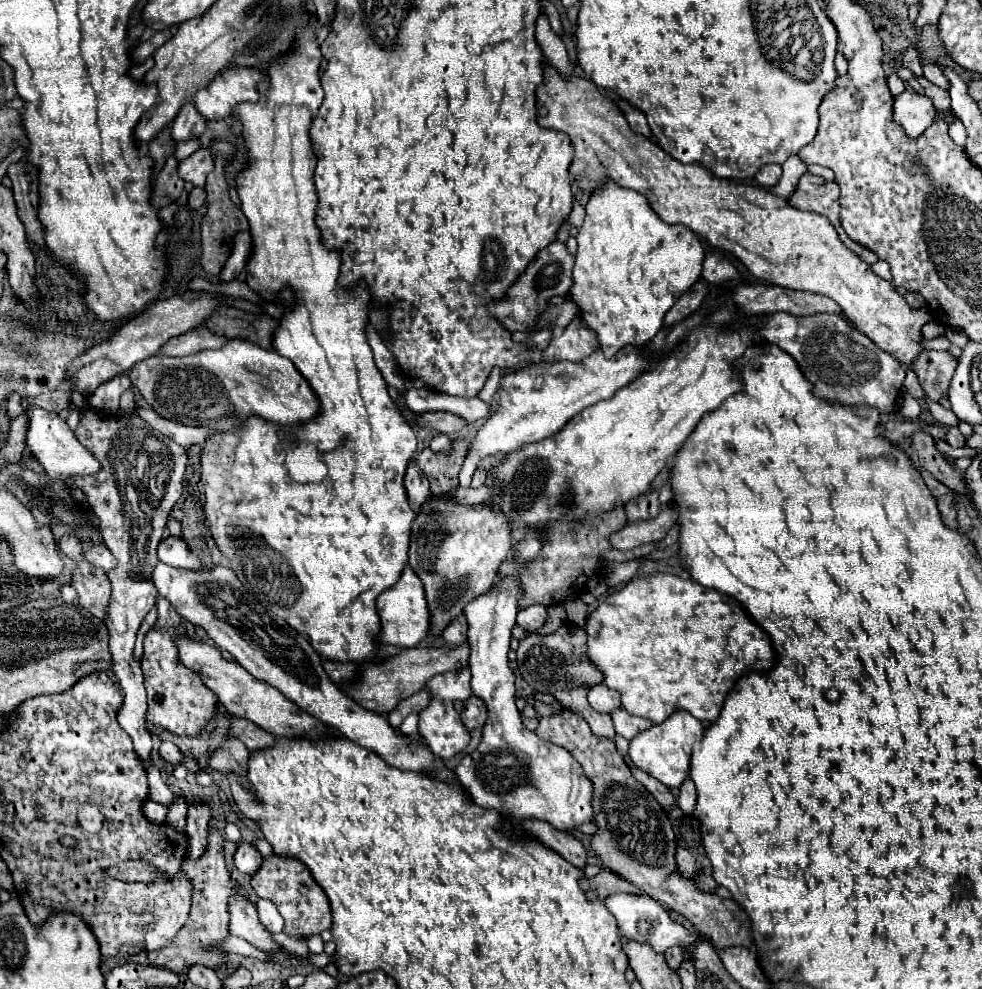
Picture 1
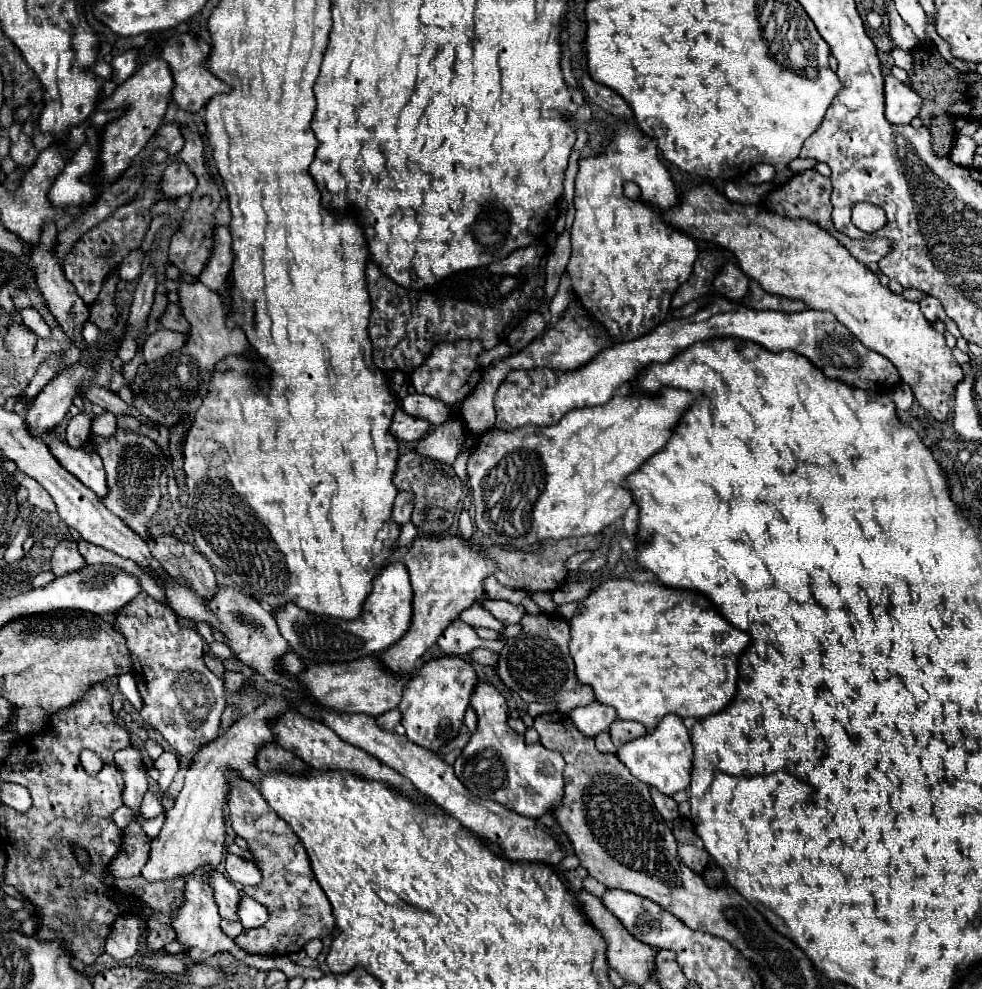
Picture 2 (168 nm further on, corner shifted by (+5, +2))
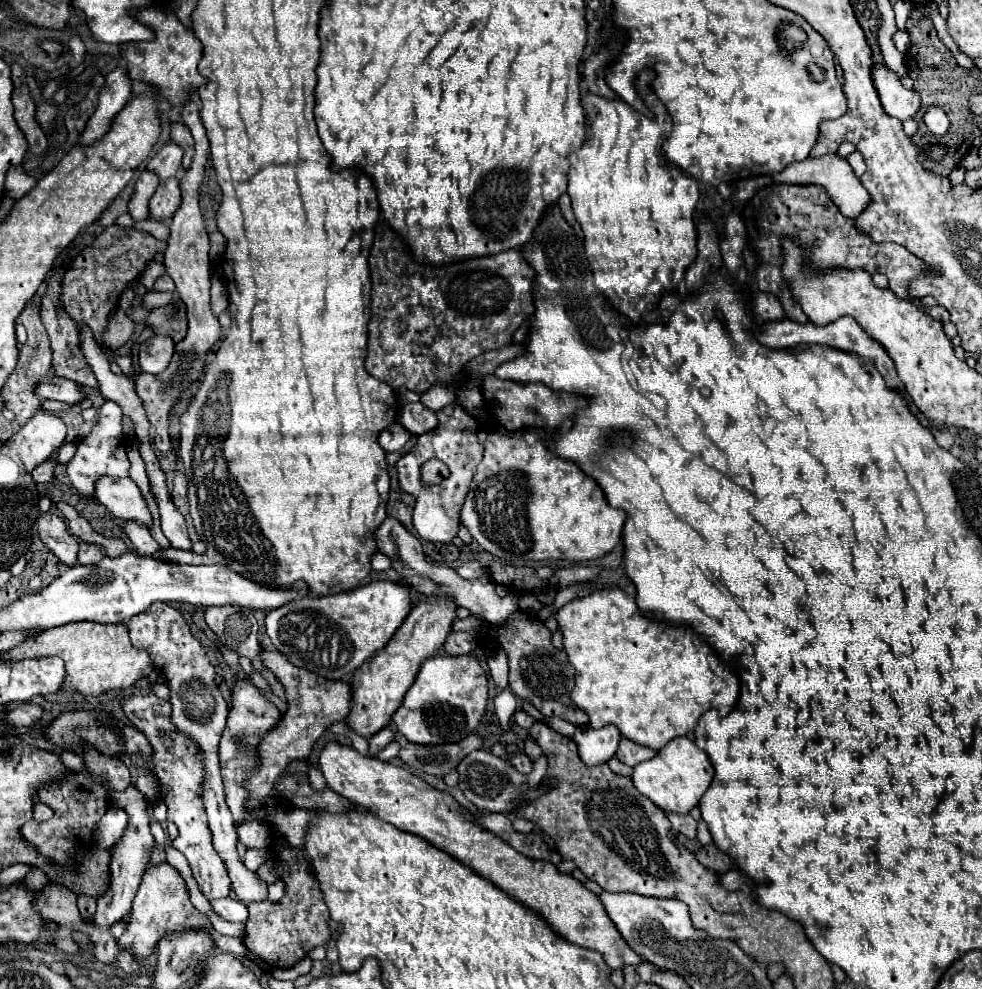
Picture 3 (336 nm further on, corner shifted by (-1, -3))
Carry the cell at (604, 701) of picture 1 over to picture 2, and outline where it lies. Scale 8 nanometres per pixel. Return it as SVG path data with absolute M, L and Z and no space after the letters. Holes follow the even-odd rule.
M592 702L586 708L572 710L570 720L574 722L574 726L578 726L578 730L582 730L582 734L594 738L610 730L610 724L616 720L616 710L600 702Z

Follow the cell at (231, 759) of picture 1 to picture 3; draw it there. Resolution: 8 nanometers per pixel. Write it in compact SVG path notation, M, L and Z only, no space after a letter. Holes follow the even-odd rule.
M278 843L274 847L276 859L284 865L284 869L292 877L282 877L284 881L284 897L278 903L272 903L270 899L260 903L248 903L250 917L246 921L246 935L244 945L250 953L254 953L260 961L268 963L272 969L276 967L294 967L298 961L302 961L314 947L322 947L328 943L332 931L328 927L330 913L324 901L324 895L320 891L318 879L310 871L310 863L306 861L302 849L290 847L288 843Z

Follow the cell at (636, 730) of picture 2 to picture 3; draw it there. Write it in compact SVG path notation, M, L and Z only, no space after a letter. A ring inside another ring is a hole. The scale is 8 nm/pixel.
M622 737L620 743L618 743L616 755L618 755L618 759L620 759L622 763L634 767L634 765L638 765L638 763L642 763L642 761L652 759L652 757L656 755L656 751L650 749L650 747L646 747L646 745L638 745L638 743L634 743L632 739Z

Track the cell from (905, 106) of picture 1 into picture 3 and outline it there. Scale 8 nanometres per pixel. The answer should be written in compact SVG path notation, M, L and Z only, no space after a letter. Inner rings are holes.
M874 65L872 77L882 107L890 117L904 121L904 119L912 119L918 113L920 95L914 89L906 89L894 71L890 71L884 65Z

